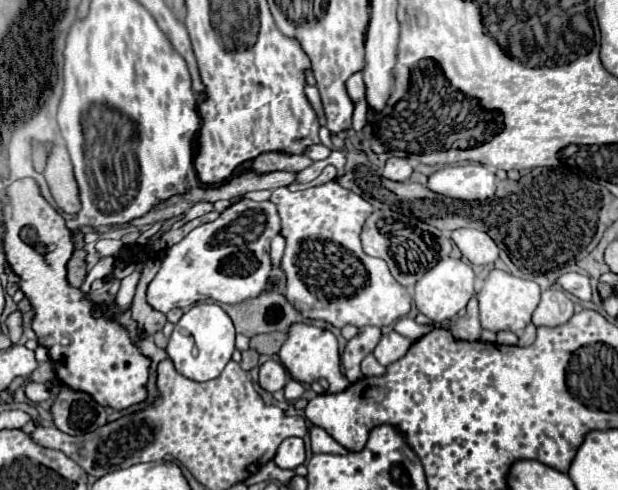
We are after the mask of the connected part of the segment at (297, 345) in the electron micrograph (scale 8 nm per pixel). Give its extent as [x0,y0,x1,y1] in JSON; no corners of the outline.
[278,323,350,393]

